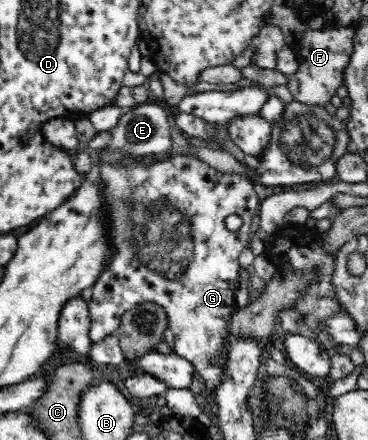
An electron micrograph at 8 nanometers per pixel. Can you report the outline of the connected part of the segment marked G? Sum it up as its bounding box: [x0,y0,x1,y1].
[88,149,259,404]

